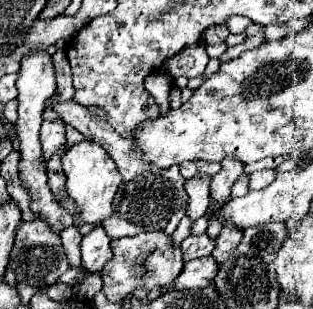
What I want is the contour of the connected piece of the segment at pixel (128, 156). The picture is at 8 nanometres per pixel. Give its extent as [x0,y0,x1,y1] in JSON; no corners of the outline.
[51,100,187,240]

